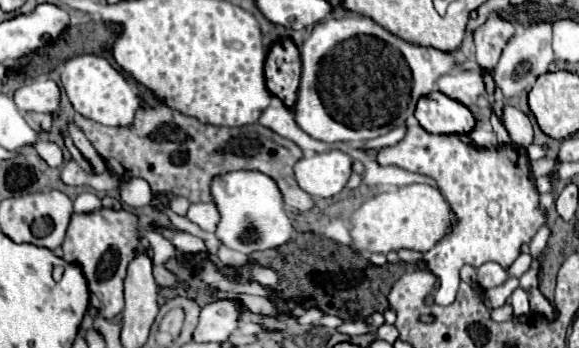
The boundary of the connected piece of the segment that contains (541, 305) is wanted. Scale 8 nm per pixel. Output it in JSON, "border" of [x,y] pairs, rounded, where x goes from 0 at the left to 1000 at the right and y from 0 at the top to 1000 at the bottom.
{"border":[[[917,830],[917,894],[938,905],[941,917],[959,911],[959,882],[952,882],[952,871],[934,848],[931,830]]]}

